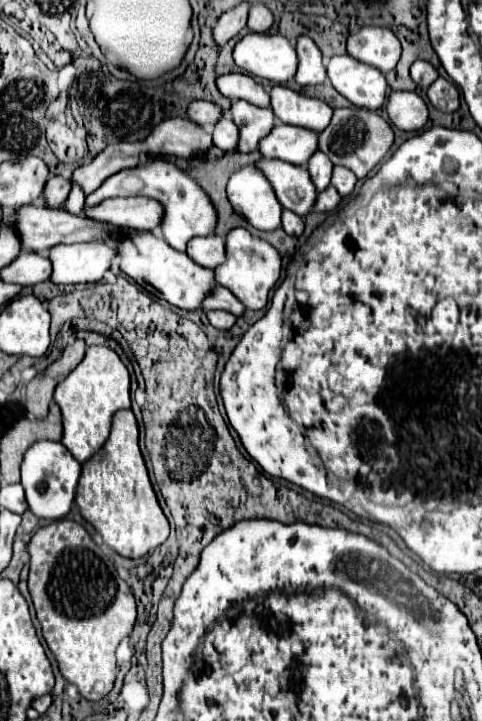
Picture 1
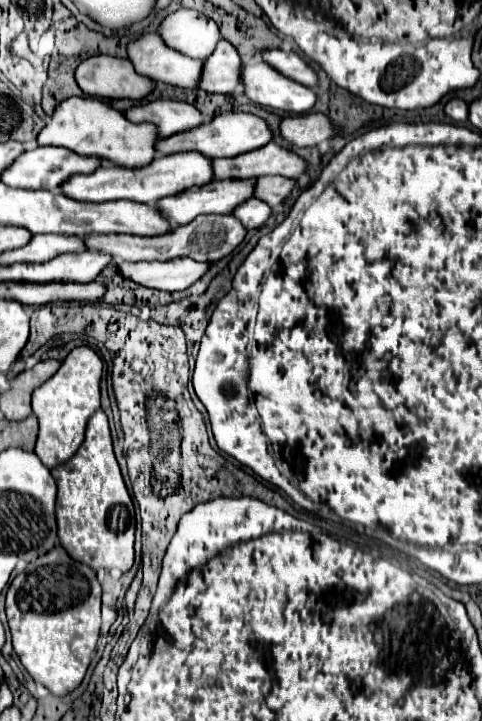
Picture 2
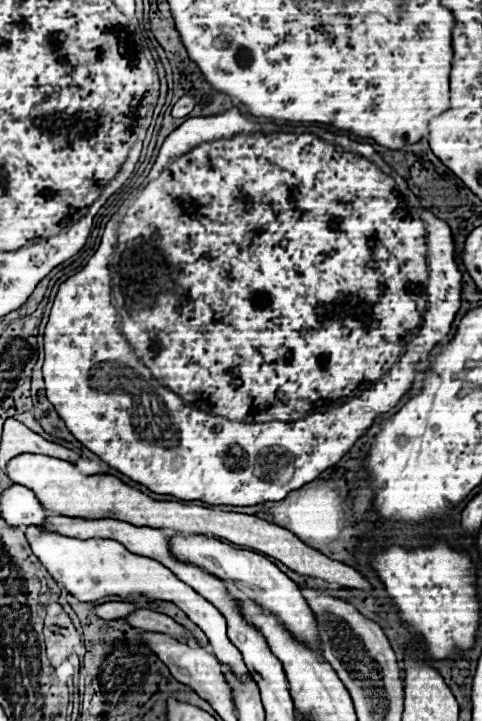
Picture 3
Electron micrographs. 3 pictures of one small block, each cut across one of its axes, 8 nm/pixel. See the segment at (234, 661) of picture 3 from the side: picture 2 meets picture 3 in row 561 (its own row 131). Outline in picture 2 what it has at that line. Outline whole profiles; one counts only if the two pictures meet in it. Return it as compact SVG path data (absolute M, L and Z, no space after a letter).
M66 98L60 102L54 112L46 118L44 128L38 134L40 146L66 146L78 154L100 156L104 160L112 160L120 166L138 168L148 164L154 158L154 142L158 134L150 124L132 124L124 118L122 112L112 106L96 100L96 98Z

